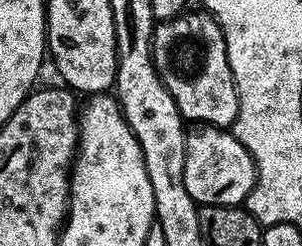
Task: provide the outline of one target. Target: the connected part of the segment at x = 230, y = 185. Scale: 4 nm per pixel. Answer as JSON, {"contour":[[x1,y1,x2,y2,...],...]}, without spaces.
{"contour":[[199,124,187,132,184,187,199,206,241,206,252,191,255,179,256,171,252,155,238,142,233,132,217,125,204,124]]}

